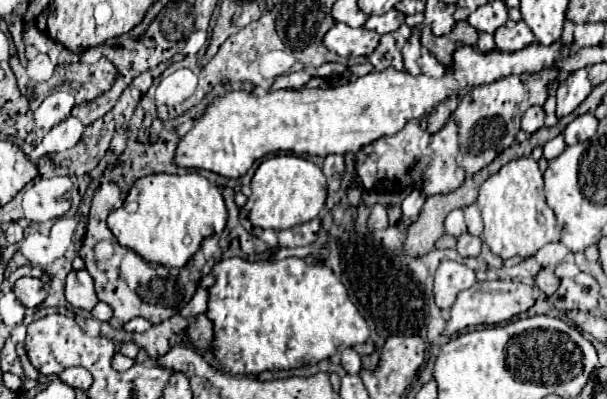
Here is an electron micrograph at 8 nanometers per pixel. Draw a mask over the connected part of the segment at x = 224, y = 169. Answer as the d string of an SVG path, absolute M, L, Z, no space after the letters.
M532 44L524 50L512 52L512 54L482 54L472 46L464 46L458 52L454 52L454 68L448 76L444 78L428 78L424 74L420 76L410 76L404 70L382 70L382 72L370 72L354 82L348 82L340 88L316 88L316 90L276 90L268 92L266 96L256 96L246 90L230 90L228 94L214 98L204 114L196 120L192 130L178 142L176 154L174 154L174 164L182 168L202 168L216 172L226 178L242 178L256 160L270 152L294 152L298 156L310 154L310 156L328 156L328 154L348 154L348 152L358 152L362 146L372 144L374 140L396 134L398 130L404 128L404 124L412 118L420 118L424 112L432 112L440 100L458 94L464 96L472 86L488 84L494 82L502 76L510 74L524 74L524 72L540 72L542 68L550 66L552 62L566 58L570 54L570 46L562 48L560 44L552 46L542 46L542 44Z

